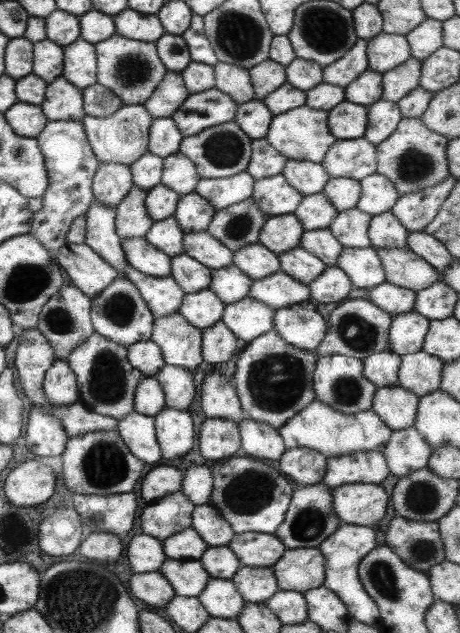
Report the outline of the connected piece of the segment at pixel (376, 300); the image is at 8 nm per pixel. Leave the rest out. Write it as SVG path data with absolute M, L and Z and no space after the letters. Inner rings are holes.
M381 282L381 284L377 284L368 291L369 296L367 299L391 316L413 310L415 292L411 290Z

